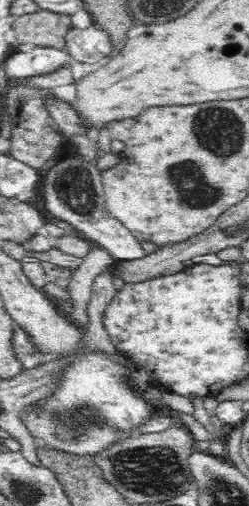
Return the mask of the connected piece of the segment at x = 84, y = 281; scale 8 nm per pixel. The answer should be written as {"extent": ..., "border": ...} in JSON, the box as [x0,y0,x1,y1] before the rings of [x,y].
{"extent":[64,245,116,330],"border":[[[95,245],[84,255],[83,262],[72,271],[69,279],[64,283],[75,309],[71,312],[71,318],[83,330],[87,330],[90,323],[88,306],[93,294],[91,289],[93,280],[116,262],[105,249]]]}

